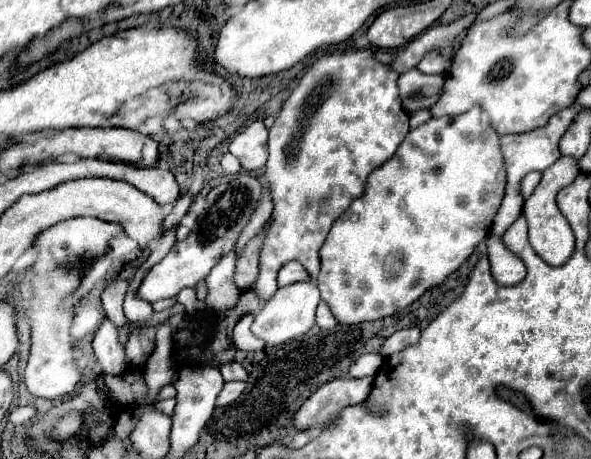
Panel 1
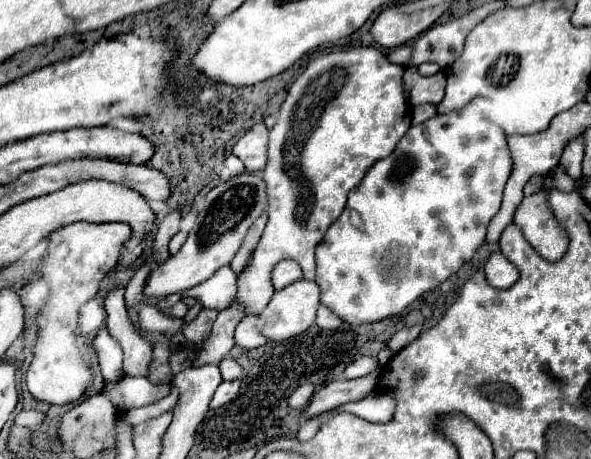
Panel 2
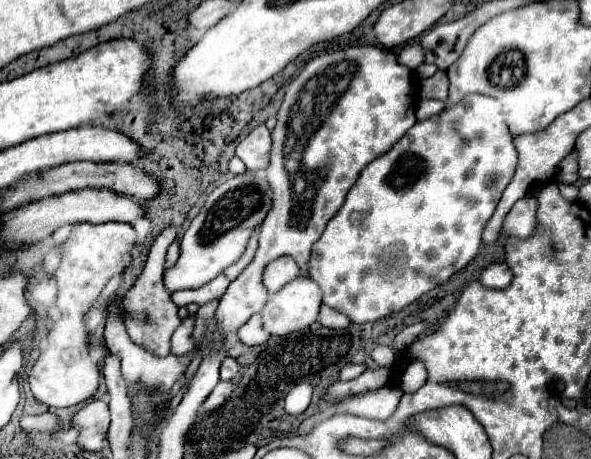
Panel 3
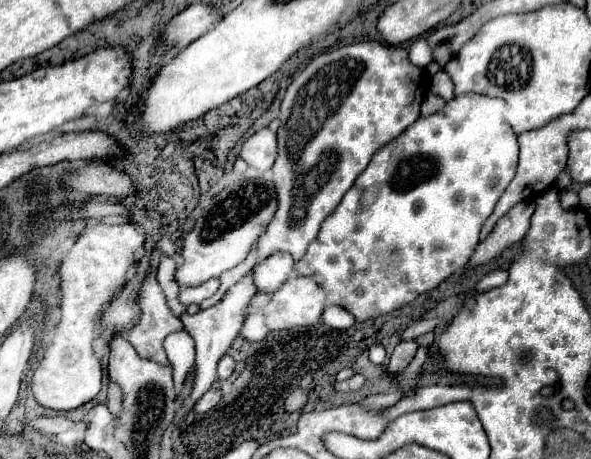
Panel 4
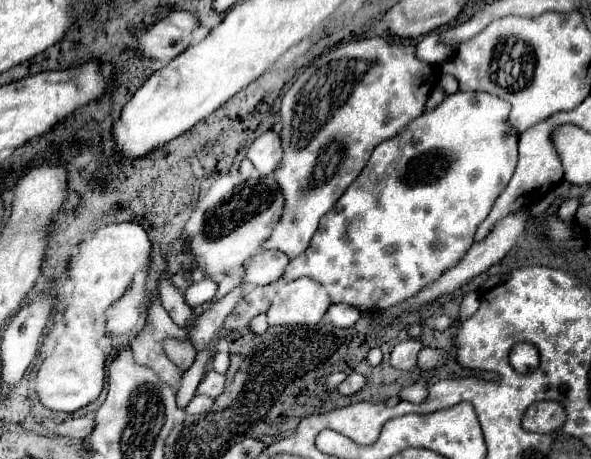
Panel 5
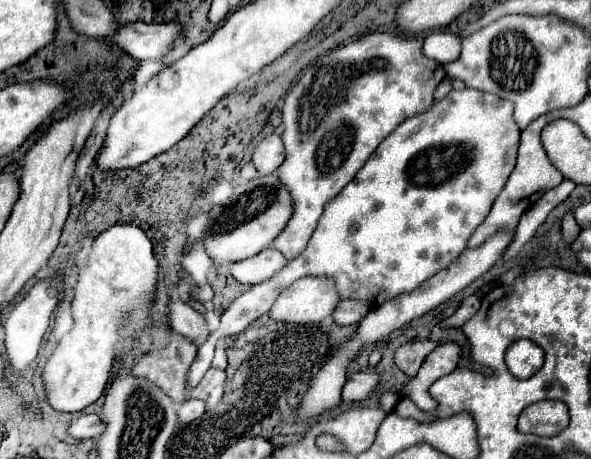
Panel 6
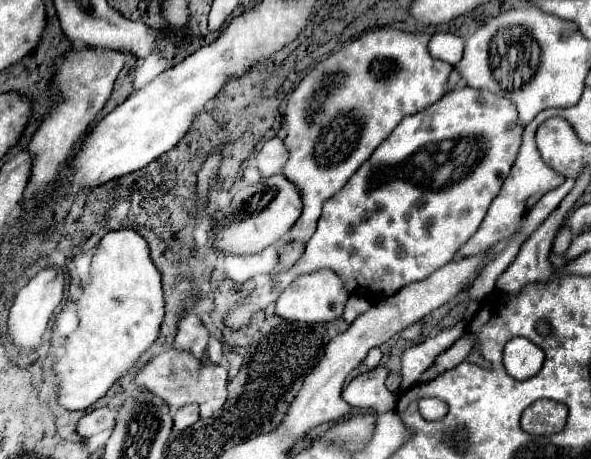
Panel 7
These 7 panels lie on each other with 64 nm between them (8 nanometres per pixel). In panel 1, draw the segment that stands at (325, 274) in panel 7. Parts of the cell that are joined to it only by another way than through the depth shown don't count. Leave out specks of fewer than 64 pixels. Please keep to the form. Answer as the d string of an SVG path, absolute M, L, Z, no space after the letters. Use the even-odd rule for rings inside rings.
M294 282L290 286L282 286L270 300L266 300L262 310L254 316L252 332L258 338L262 338L266 346L278 346L288 340L300 338L314 326L318 302L320 302L320 290L314 282Z

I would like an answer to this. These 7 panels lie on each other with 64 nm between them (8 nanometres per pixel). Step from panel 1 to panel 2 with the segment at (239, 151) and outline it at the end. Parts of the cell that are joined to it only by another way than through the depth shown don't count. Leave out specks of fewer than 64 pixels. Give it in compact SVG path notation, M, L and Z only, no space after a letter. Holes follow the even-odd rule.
M264 122L254 124L234 146L232 154L238 156L248 172L260 172L266 166L268 154L268 128Z

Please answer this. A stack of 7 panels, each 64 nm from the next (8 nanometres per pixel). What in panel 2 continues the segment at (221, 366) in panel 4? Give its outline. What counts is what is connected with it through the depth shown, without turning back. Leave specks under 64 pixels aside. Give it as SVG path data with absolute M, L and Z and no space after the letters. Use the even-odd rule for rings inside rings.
M226 356L222 362L220 362L220 372L222 372L222 378L224 380L238 380L242 378L242 368L236 360L232 360L230 356Z

